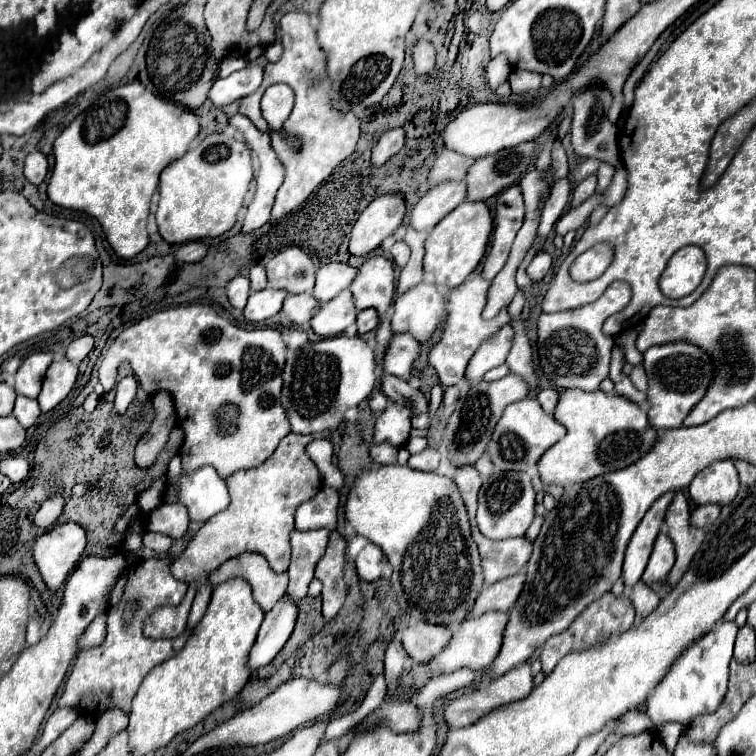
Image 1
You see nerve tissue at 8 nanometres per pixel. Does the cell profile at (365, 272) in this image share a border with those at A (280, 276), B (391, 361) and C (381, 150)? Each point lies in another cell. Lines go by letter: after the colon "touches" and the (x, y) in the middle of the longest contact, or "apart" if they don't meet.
A: apart
B: touches (384, 348)
C: apart

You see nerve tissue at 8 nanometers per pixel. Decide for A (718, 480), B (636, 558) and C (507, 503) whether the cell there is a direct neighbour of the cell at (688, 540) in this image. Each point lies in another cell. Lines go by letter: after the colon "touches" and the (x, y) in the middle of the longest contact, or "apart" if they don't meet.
A: touches (689, 498)
B: touches (667, 509)
C: apart

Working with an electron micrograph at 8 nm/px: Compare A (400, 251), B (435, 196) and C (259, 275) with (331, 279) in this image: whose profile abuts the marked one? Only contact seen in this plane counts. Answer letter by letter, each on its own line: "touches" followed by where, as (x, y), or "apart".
A: apart
B: apart
C: apart

